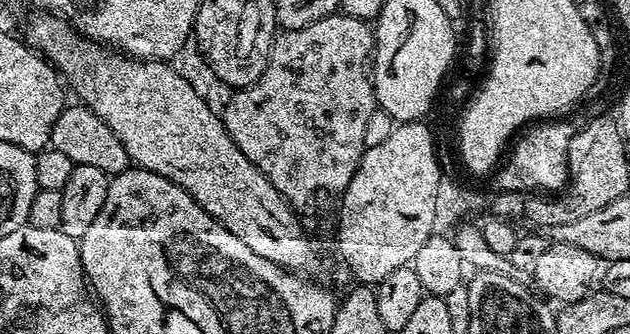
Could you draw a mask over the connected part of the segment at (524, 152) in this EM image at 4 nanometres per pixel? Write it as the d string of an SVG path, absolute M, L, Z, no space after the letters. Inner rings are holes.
M562 118L557 122L535 123L526 131L523 131L513 141L504 163L497 169L498 188L503 192L520 192L523 194L529 193L529 188L543 188L546 191L543 193L546 194L565 189L572 171L570 148L572 149L574 144L575 125L570 125L566 118ZM530 130L531 132L526 132ZM553 188L558 189L553 190Z

